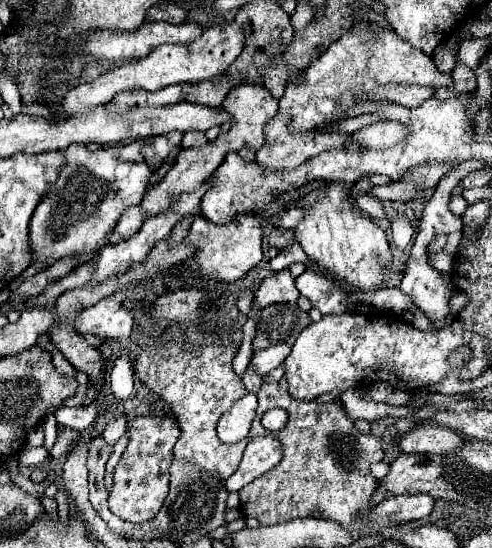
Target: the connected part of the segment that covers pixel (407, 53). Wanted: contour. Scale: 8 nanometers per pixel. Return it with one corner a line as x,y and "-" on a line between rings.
353,25
351,31
343,33
341,41
331,45
317,61
305,71
305,79
299,83
289,83
285,95
279,101
279,111
293,117
295,129
317,129
327,121
341,117
347,109
355,105
353,95
369,93
377,85
387,83
407,83
407,85
429,85
429,87
449,87
451,75
443,75
433,65
433,59
423,51
411,47
395,31
379,25

